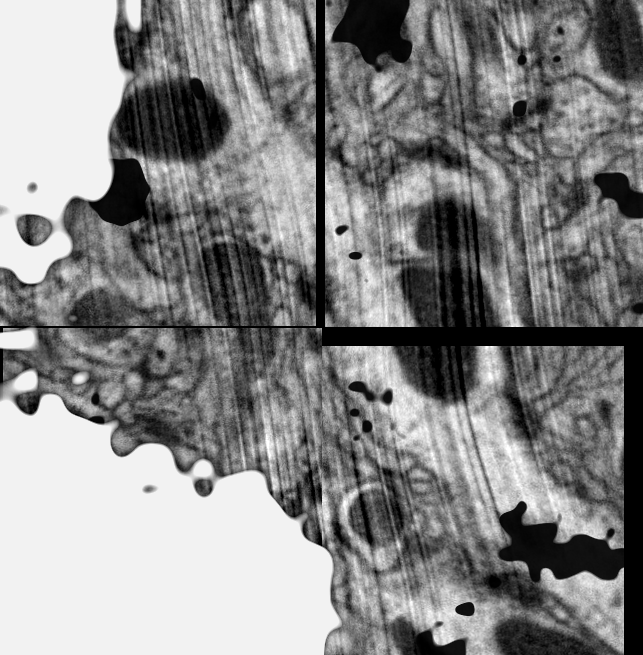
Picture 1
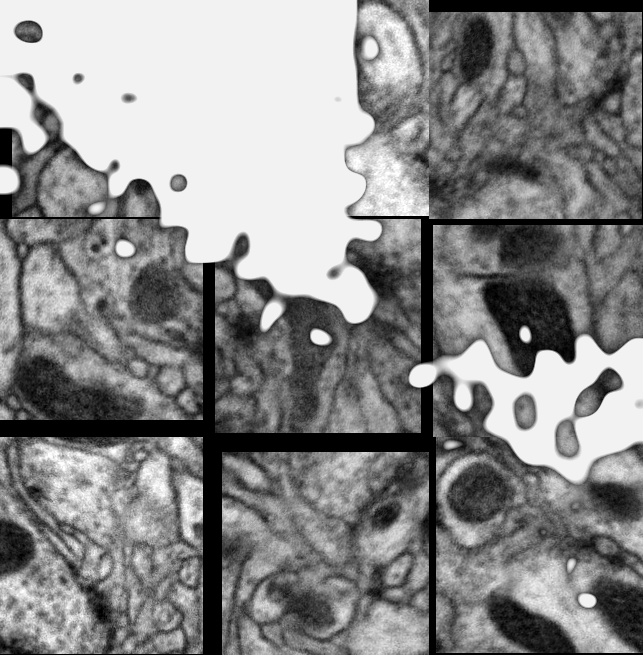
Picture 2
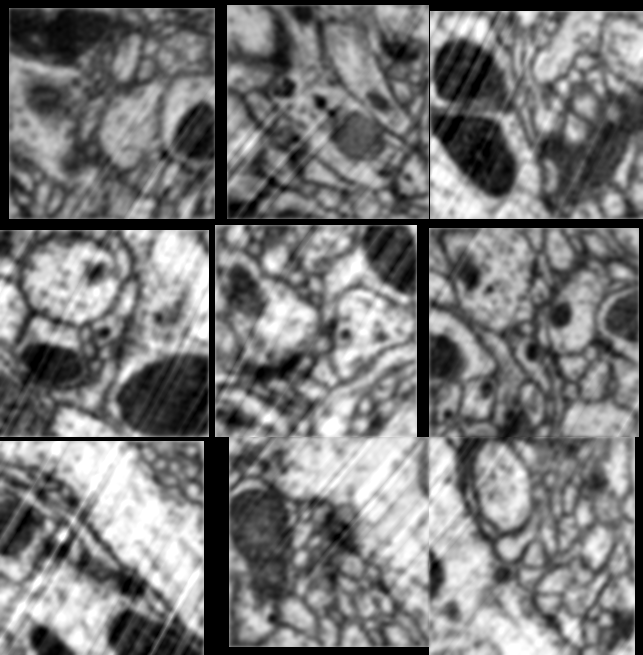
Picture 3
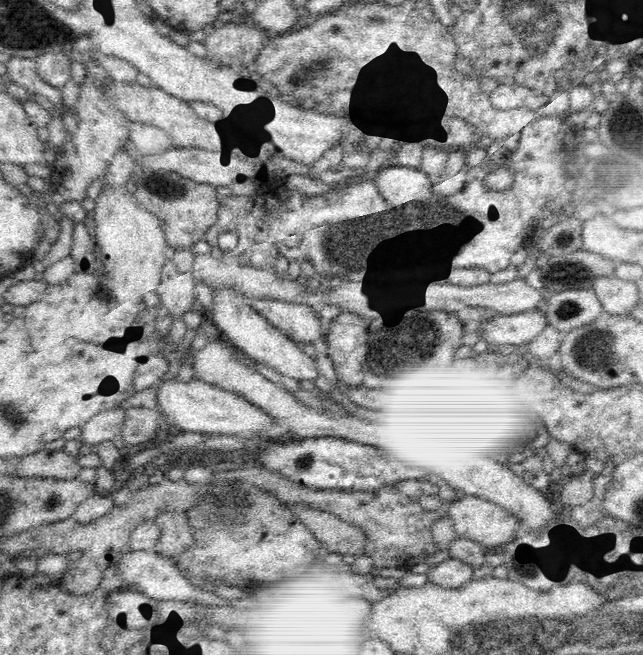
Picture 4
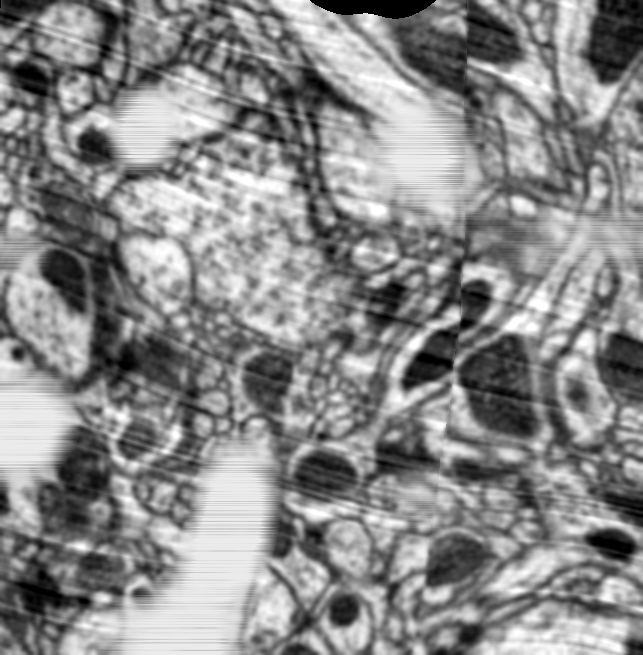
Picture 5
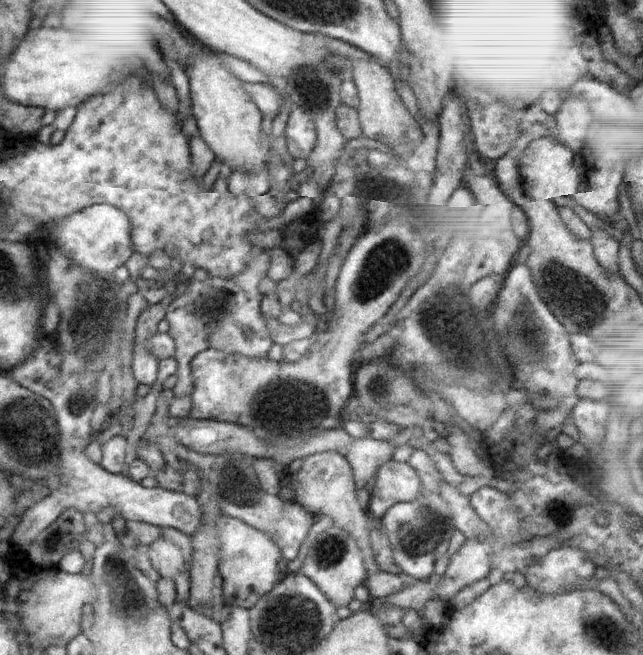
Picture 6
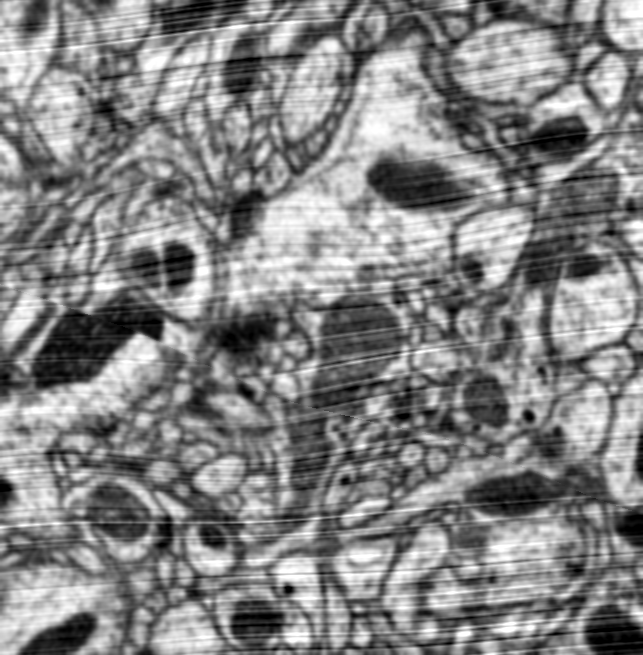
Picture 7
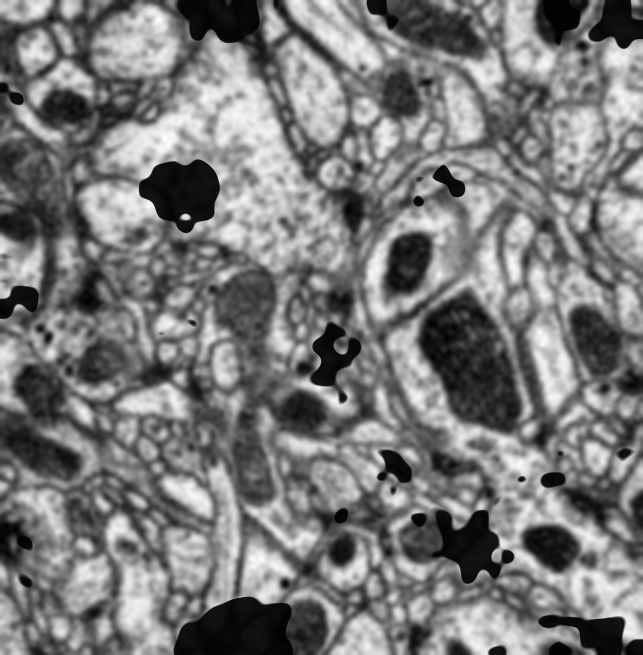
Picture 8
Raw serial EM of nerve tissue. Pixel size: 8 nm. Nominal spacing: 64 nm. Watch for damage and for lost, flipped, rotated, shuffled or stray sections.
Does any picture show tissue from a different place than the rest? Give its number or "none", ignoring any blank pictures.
4

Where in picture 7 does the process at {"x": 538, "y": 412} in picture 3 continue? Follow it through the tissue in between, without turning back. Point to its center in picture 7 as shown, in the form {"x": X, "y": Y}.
{"x": 249, "y": 617}

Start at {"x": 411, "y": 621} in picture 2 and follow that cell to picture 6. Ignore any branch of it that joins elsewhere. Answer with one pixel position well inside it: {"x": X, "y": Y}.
{"x": 356, "y": 652}

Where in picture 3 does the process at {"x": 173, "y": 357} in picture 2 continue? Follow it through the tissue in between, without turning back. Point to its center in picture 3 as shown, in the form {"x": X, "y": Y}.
{"x": 315, "y": 172}

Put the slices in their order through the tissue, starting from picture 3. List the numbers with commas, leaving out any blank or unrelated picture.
3, 1, 2, 7, 8, 5, 6

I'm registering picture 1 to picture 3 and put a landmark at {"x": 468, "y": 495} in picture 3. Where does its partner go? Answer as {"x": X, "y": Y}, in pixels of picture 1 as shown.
{"x": 244, "y": 42}

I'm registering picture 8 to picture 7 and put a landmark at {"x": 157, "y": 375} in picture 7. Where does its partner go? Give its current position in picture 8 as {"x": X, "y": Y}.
{"x": 392, "y": 396}

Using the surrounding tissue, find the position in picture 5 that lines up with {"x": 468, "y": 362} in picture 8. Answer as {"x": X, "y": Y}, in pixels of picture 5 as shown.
{"x": 499, "y": 385}

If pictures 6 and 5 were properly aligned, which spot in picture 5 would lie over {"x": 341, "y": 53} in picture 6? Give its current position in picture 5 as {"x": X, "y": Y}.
{"x": 486, "y": 88}

